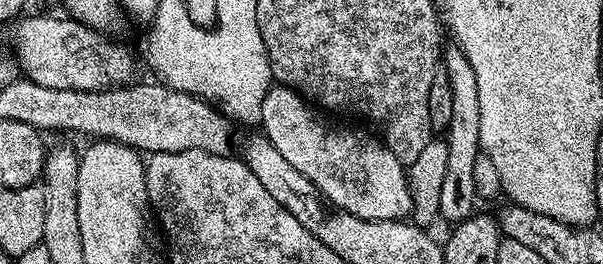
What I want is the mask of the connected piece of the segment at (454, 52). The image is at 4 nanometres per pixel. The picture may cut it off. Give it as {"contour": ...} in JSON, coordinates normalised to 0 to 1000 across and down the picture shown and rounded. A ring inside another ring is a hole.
{"contour":[[[758,174],[741,178],[730,231],[743,280],[743,314],[750,322],[750,462],[736,492],[736,527],[743,553],[743,659],[736,659],[736,708],[730,720],[728,822],[746,833],[756,852],[784,818],[789,799],[789,731],[783,705],[783,625],[796,572],[796,352],[789,341],[789,280],[769,205]]]}

